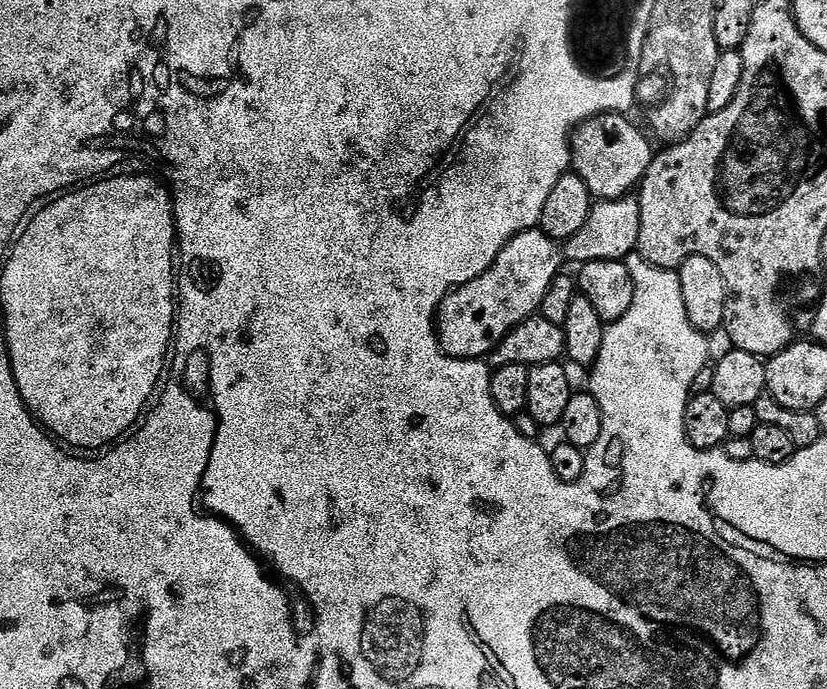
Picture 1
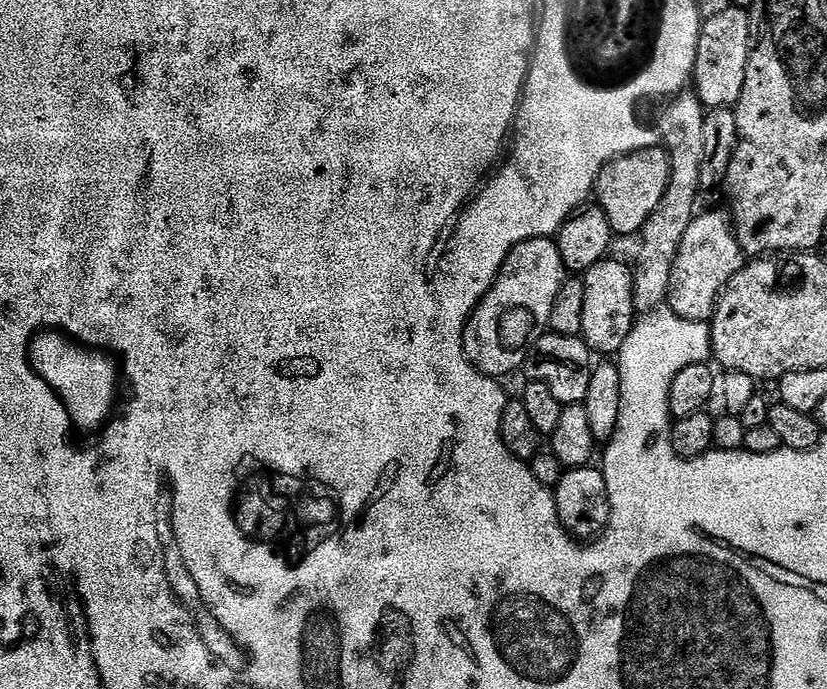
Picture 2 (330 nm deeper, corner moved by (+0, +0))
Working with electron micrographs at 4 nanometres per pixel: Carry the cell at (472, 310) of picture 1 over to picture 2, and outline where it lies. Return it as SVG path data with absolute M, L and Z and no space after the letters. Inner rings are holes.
M555 239L527 240L517 246L500 267L500 273L496 275L492 288L480 299L480 305L468 317L468 324L464 327L464 353L469 362L478 371L493 378L505 378L515 368L516 371L523 369L528 349L538 337L545 335L554 298L558 298L558 290L565 279L566 269Z

